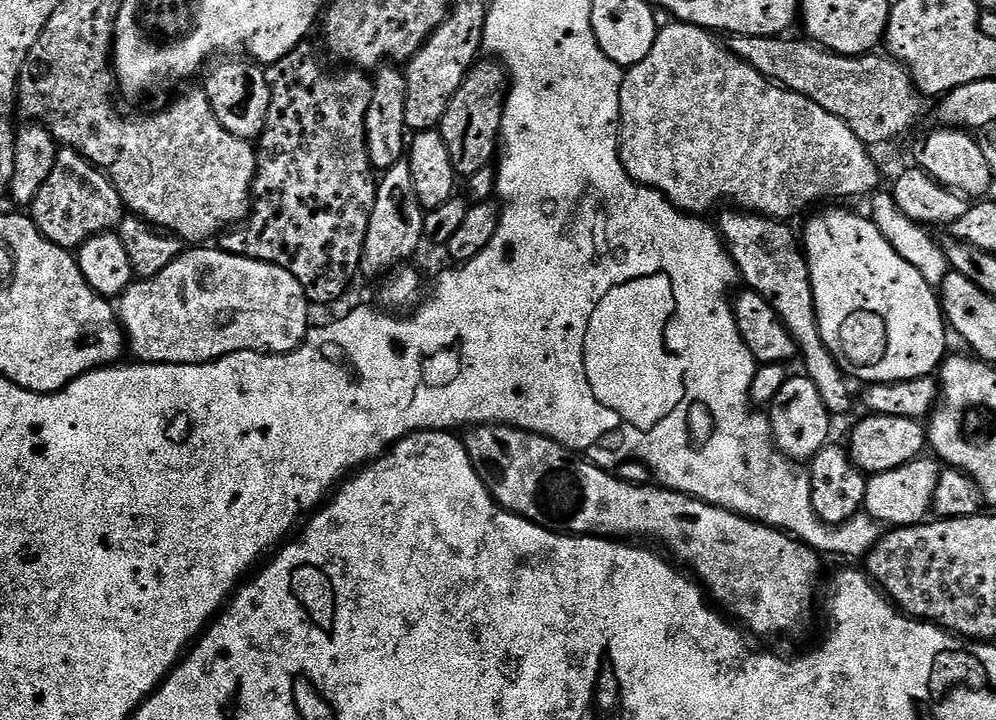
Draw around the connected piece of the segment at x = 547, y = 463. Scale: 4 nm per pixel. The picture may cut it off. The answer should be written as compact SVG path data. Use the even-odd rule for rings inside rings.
M509 424L473 426L463 433L462 439L474 470L488 487L489 496L506 511L561 534L605 538L645 536L648 540L657 540L677 556L675 559L699 581L703 591L725 613L733 612L728 614L735 617L753 637L800 636L807 630L812 620L812 603L816 600L816 583L820 580L821 557L787 532L663 486L639 488L636 484L627 484L616 474L589 464L558 442L542 434L512 428Z

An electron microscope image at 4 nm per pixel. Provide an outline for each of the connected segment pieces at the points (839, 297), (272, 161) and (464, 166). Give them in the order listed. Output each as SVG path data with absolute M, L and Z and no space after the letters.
M844 206L829 208L832 208L829 212L814 217L808 229L802 232L822 342L826 342L845 377L853 381L864 380L865 385L904 383L931 377L946 359L944 347L949 336L937 289L931 288L919 270L910 266L910 262L886 242L882 230L878 230L867 215L847 212Z
M305 42L296 47L290 54L286 54L278 62L274 62L267 69L266 75L268 85L272 87L270 98L270 110L268 111L268 122L264 127L256 149L256 177L252 183L252 211L248 213L247 220L242 226L233 227L225 231L219 237L218 246L224 252L235 256L248 256L252 260L264 260L274 266L282 266L294 278L298 278L298 286L306 294L309 305L332 304L340 300L348 292L352 279L360 272L360 259L364 253L366 242L366 230L370 226L370 214L374 210L374 198L376 197L376 185L378 183L377 173L372 167L368 151L366 150L366 110L370 110L370 98L372 97L373 81L368 80L363 71L340 70L344 72L327 72L318 61L312 57L311 43Z
M499 62L477 63L468 77L458 86L458 94L450 102L442 122L438 126L440 137L450 150L450 162L457 177L469 178L484 167L491 165L498 156L500 127L504 117L504 101L510 87L508 69Z

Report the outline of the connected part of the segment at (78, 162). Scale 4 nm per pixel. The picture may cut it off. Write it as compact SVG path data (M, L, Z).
M61 147L54 158L50 178L46 178L30 205L30 215L47 240L59 248L78 250L98 234L119 229L126 209L118 190L114 190L102 169L94 167L78 150Z

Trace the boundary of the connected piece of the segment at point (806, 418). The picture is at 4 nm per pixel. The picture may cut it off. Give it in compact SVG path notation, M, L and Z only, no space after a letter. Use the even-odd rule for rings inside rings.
M807 374L789 375L788 380L778 390L778 394L772 399L766 415L772 423L772 437L776 439L776 447L782 455L787 456L793 462L811 461L812 457L829 443L832 432L833 417L829 416L826 405L818 394L818 386Z

